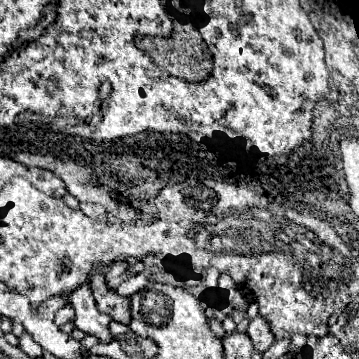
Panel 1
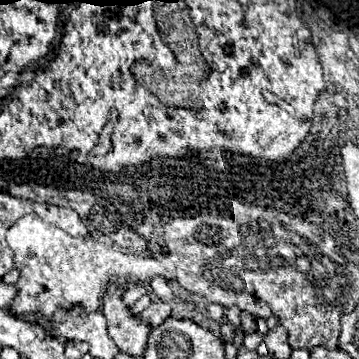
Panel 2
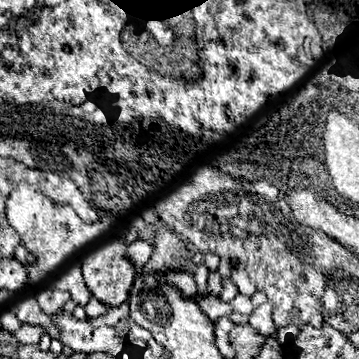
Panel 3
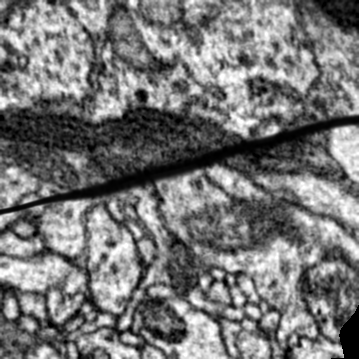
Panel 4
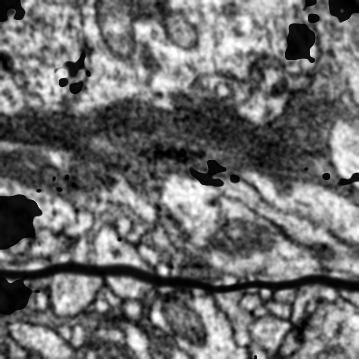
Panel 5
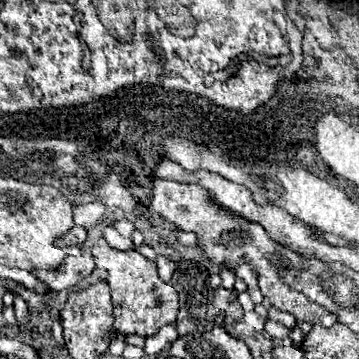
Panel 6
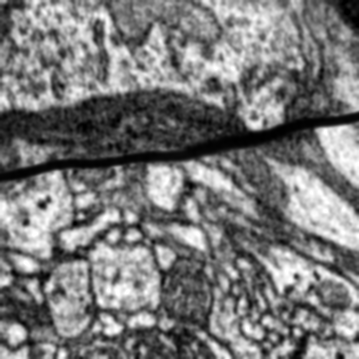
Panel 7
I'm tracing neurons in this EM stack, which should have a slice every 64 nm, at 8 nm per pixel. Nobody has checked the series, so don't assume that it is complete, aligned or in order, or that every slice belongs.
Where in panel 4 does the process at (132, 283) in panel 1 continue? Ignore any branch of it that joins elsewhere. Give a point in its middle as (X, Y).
(147, 248)

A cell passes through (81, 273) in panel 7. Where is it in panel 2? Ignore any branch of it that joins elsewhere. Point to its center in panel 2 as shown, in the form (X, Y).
(75, 351)

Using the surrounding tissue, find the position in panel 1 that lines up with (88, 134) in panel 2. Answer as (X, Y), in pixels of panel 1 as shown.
(76, 95)

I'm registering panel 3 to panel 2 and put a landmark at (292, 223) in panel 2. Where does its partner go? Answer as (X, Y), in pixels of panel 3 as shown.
(273, 193)

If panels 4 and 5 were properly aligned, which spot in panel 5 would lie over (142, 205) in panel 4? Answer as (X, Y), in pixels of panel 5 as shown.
(155, 233)

